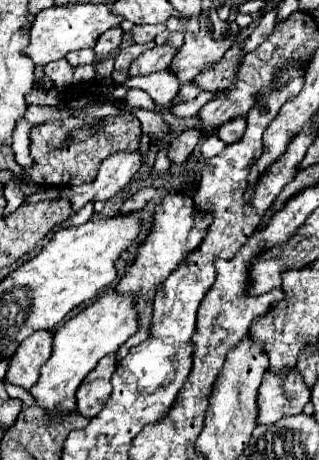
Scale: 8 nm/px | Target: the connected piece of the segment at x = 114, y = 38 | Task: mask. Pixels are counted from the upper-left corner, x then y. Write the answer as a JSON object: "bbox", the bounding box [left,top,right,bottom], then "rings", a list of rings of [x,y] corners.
{"bbox":[94,27,124,59],"rings":[[[114,27],[114,29],[108,29],[104,35],[100,35],[96,47],[94,47],[94,53],[98,59],[106,59],[110,57],[114,51],[118,51],[120,43],[122,43],[122,35],[124,31],[120,27]]]}

